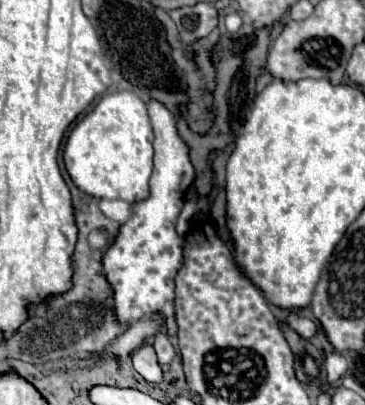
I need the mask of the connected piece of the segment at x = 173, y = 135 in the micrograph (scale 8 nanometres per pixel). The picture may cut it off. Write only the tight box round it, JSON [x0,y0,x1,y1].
[102,101,194,335]

